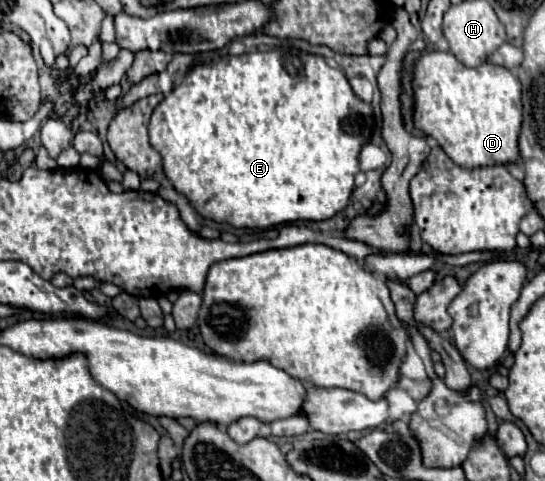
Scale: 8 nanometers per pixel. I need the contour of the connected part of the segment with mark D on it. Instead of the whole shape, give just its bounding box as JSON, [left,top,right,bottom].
[413,52,523,168]

